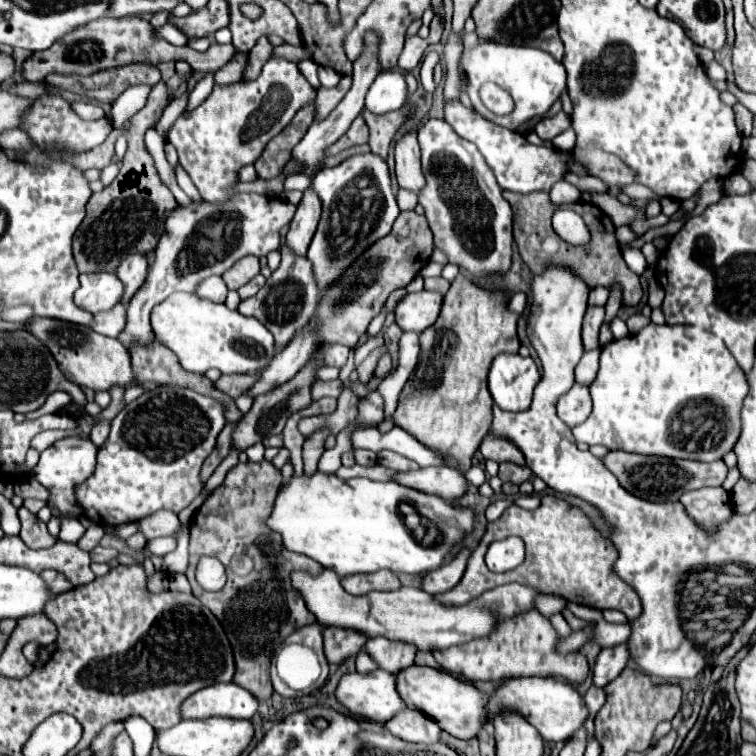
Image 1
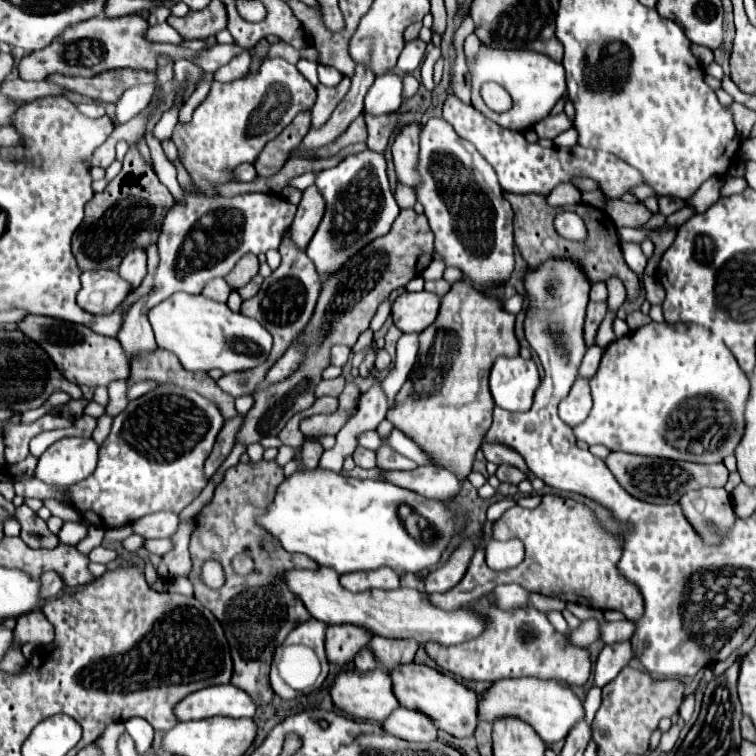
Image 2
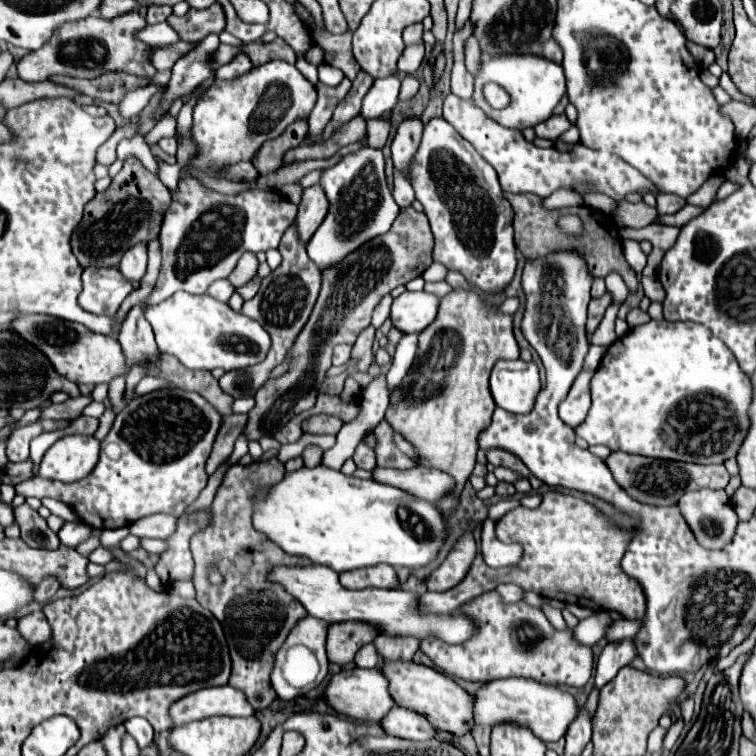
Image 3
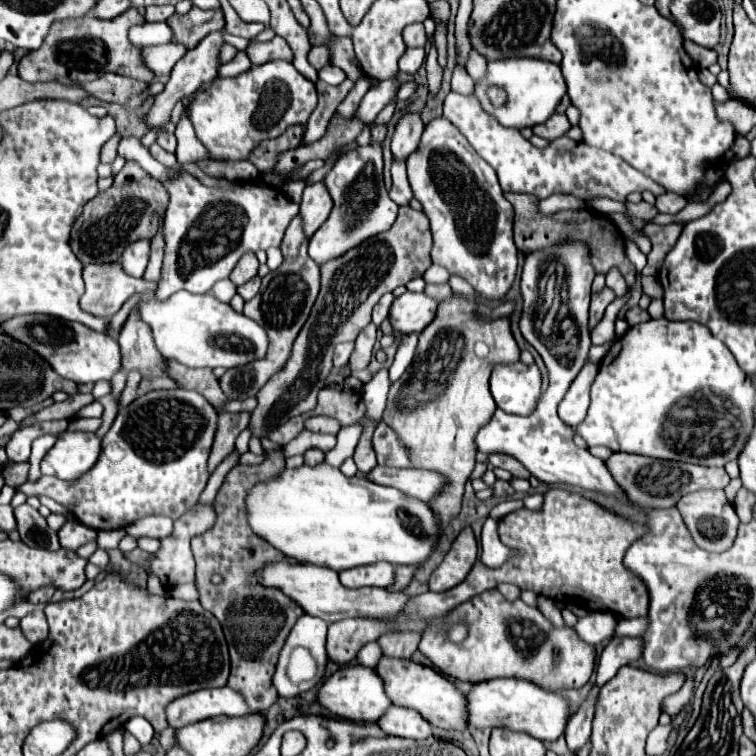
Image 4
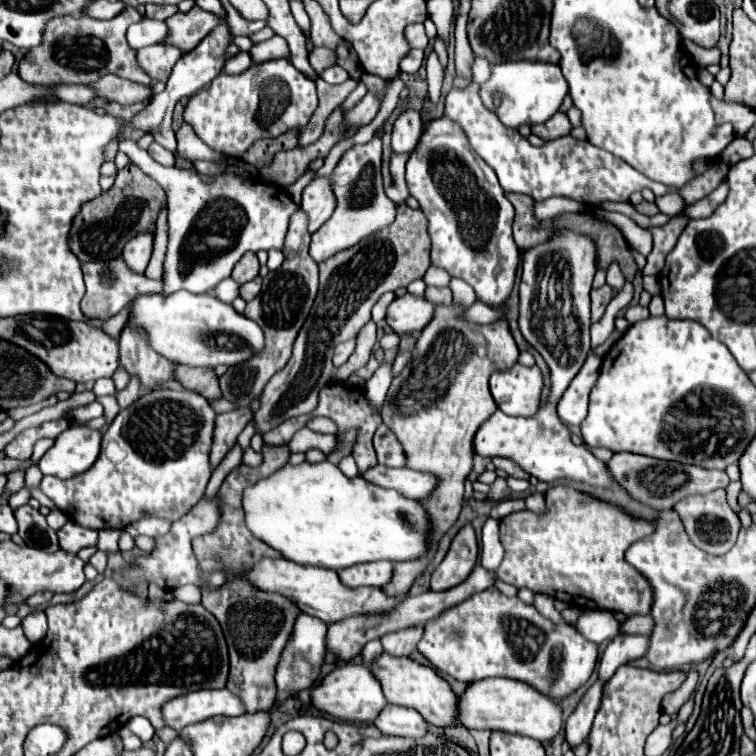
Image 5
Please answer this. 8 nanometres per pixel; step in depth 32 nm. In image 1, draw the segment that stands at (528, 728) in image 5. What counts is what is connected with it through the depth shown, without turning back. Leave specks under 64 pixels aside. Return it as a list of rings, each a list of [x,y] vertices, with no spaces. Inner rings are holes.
[[[510,678],[504,680],[492,694],[490,694],[490,704],[486,704],[486,714],[492,720],[500,712],[518,712],[524,716],[538,732],[540,736],[554,744],[568,740],[586,720],[588,710],[580,694],[572,688],[572,684],[566,684],[556,678]]]

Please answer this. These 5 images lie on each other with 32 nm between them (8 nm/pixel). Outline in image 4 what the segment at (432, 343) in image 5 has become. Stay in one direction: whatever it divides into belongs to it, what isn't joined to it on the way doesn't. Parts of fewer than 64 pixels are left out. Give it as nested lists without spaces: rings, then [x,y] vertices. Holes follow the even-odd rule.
[[[460,296],[438,304],[436,318],[420,332],[416,360],[408,372],[390,386],[382,416],[398,434],[400,442],[408,444],[412,468],[434,470],[448,476],[450,484],[444,484],[444,492],[428,502],[440,520],[442,532],[460,512],[464,484],[474,470],[474,438],[496,410],[488,388],[490,372],[496,364],[514,364],[520,358],[518,344],[510,332],[510,320],[498,318],[482,322],[472,316],[474,308],[476,300],[468,302]],[[402,564],[400,568],[396,568],[396,584],[392,584],[392,588],[386,588],[388,592],[404,592],[406,586],[410,584],[410,580],[414,578],[414,572],[418,568],[408,568],[406,564]]]

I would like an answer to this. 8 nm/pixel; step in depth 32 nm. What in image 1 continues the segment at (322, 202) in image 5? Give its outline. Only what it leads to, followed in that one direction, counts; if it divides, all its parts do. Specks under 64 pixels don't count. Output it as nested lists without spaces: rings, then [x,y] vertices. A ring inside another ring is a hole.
[[[308,188],[304,192],[302,202],[298,204],[296,216],[294,216],[288,236],[286,236],[286,242],[294,250],[294,254],[298,254],[298,256],[306,254],[308,244],[310,244],[310,240],[316,232],[318,220],[320,220],[320,212],[322,212],[320,198],[316,196],[316,192],[312,192],[312,188]]]

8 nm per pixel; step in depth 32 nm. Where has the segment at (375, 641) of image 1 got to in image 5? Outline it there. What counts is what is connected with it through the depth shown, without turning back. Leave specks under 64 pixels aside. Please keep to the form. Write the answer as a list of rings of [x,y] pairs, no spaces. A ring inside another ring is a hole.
[[[412,626],[412,628],[390,632],[390,634],[386,634],[382,638],[384,652],[388,652],[392,656],[410,656],[410,652],[420,642],[422,634],[424,634],[424,628],[422,626]]]

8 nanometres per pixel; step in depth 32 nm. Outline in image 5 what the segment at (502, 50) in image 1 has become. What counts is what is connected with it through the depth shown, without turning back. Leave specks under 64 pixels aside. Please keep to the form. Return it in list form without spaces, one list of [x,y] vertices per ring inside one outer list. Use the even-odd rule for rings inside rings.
[[[502,62],[492,66],[492,76],[480,86],[480,96],[484,104],[494,110],[504,126],[516,128],[520,124],[540,124],[550,120],[560,108],[564,96],[568,94],[568,84],[560,72],[558,64],[548,62]],[[494,94],[500,94],[500,104],[494,106]]]

